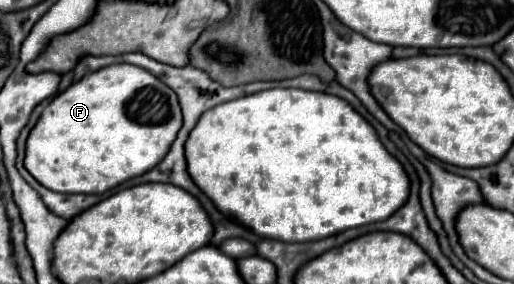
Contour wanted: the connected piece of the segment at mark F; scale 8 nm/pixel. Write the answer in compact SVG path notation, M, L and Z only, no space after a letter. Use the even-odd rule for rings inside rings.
M114 63L84 75L68 89L58 93L42 111L38 123L26 139L24 167L44 187L62 193L104 193L132 177L154 169L168 153L178 129L182 109L176 93L142 67Z

